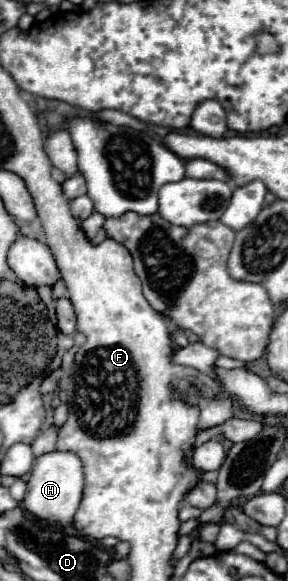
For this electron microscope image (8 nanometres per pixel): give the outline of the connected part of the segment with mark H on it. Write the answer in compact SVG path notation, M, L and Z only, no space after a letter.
M52 451L36 459L34 469L30 471L28 477L28 491L22 501L22 507L30 515L38 517L40 521L52 527L68 527L74 521L78 503L82 501L82 487L84 487L84 475L82 475L82 463L78 455Z

